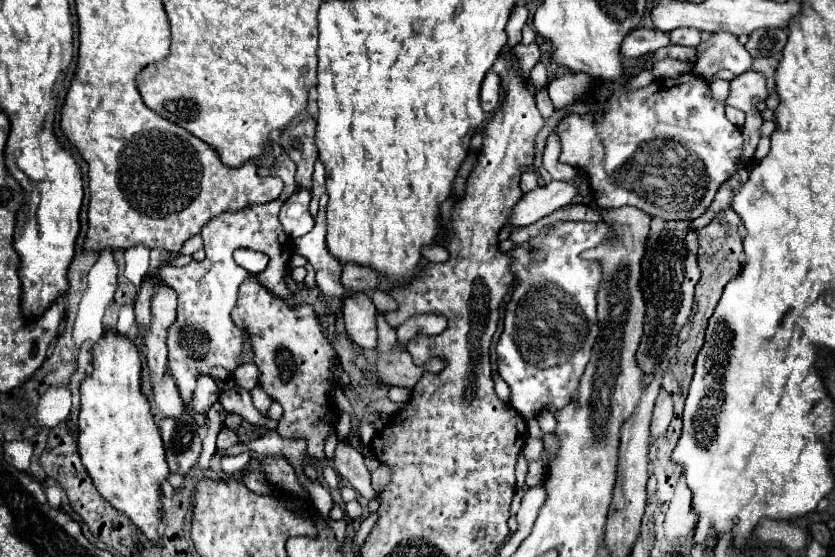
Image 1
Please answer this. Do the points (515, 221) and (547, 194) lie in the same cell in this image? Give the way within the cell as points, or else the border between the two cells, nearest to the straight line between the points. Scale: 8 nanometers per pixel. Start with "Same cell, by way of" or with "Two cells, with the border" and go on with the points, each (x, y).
Same cell, by way of (530, 206)

